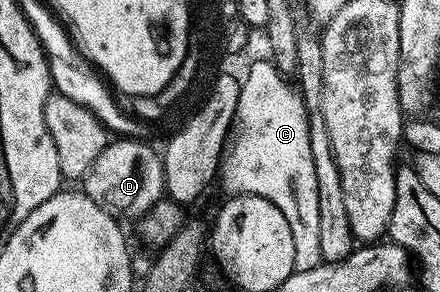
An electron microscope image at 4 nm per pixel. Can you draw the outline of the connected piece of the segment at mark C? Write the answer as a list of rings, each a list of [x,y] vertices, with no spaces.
[[[270,60],[255,61],[247,69],[247,78],[242,78],[239,86],[239,98],[237,99],[237,111],[233,122],[233,136],[230,138],[229,144],[226,146],[225,152],[219,162],[219,172],[217,174],[217,183],[224,189],[227,197],[240,197],[241,195],[257,195],[261,199],[269,199],[269,203],[273,203],[273,207],[277,207],[281,211],[281,215],[285,215],[285,223],[289,223],[289,232],[293,235],[293,263],[296,269],[301,271],[309,271],[313,267],[317,267],[323,261],[321,255],[320,235],[319,235],[319,217],[317,215],[317,174],[313,171],[313,151],[309,151],[309,123],[311,118],[307,104],[303,102],[303,94],[299,92],[294,84],[291,85],[286,76],[279,72]]]

